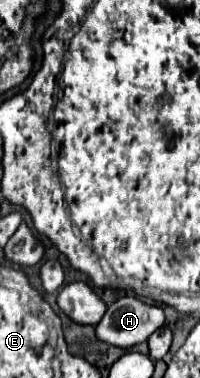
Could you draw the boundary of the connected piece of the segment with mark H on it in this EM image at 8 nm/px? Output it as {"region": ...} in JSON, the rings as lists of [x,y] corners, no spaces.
{"region":[[[124,295],[108,307],[106,315],[96,325],[96,335],[100,335],[104,343],[130,349],[146,341],[164,325],[164,321],[166,317],[162,307],[148,305],[132,295]]]}

